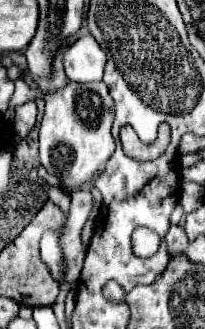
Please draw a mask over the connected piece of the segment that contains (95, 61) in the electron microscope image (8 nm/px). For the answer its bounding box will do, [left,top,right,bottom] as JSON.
[64,34,106,82]

